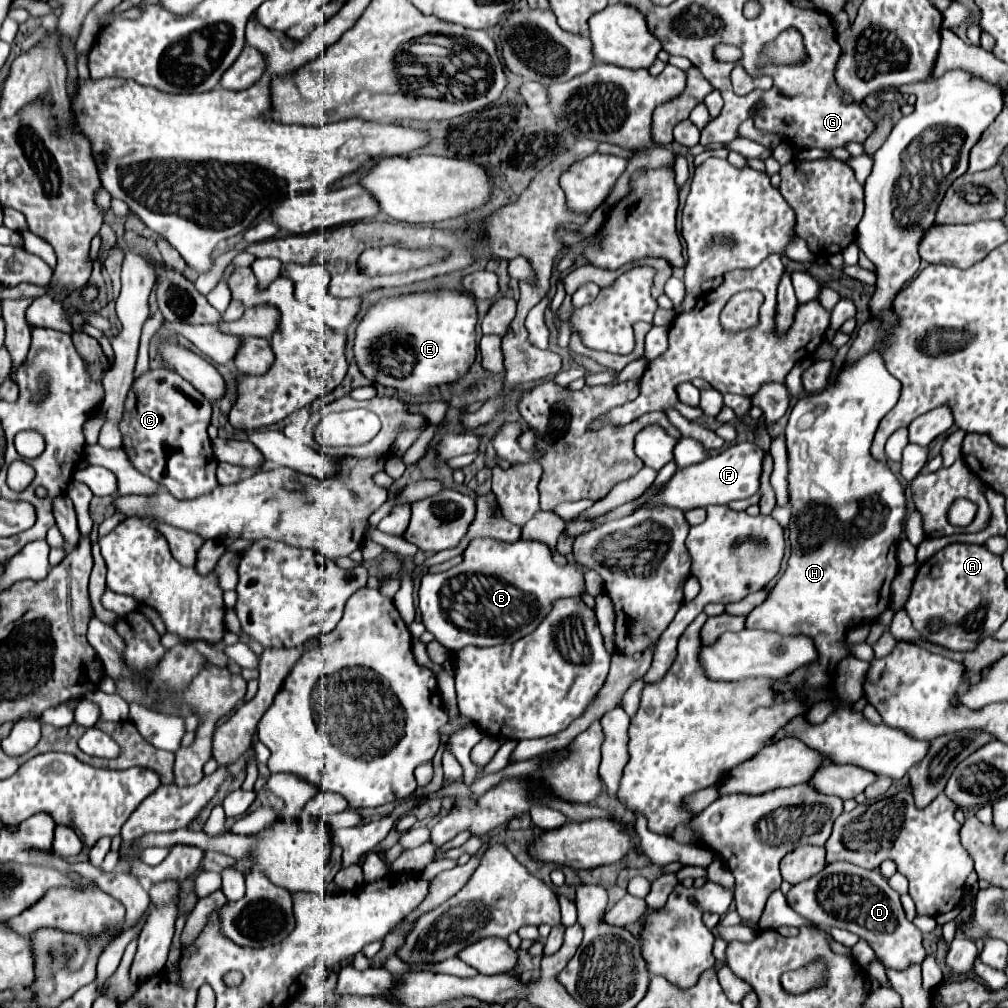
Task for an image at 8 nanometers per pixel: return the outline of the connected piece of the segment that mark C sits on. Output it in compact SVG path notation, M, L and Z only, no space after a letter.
M169 367L149 369L131 383L131 389L125 399L123 417L119 421L119 431L123 437L123 451L127 453L131 465L139 473L161 483L165 489L171 491L171 495L179 499L199 497L203 493L209 493L209 489L215 489L217 485L215 469L219 461L213 455L211 439L207 435L209 421L211 421L211 403L207 397L203 397L203 393L199 393L189 381L185 381L177 371Z

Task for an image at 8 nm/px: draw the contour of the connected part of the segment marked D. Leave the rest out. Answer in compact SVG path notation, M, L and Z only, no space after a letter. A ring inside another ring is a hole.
M845 861L831 863L821 873L811 877L811 881L793 885L785 897L789 907L807 921L821 927L847 929L865 939L877 959L889 969L907 969L911 963L923 963L927 957L921 931L907 921L899 893L891 891L887 879L879 871L861 869Z

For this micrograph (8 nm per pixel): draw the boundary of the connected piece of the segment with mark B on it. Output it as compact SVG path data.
M519 539L515 543L503 543L503 541L471 541L469 547L463 551L463 561L455 567L451 567L445 573L425 573L421 577L419 587L419 611L423 617L425 629L449 651L457 651L465 645L501 645L507 641L517 641L525 633L531 633L537 629L539 621L547 615L547 609L551 609L551 601L559 597L579 597L583 591L583 571L577 563L567 563L565 567L559 567L551 551L545 543L539 541L525 541Z

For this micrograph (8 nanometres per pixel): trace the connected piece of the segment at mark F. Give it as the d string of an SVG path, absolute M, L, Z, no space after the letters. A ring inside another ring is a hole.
M737 443L719 455L711 455L701 463L677 469L677 473L649 499L639 503L637 509L655 509L655 507L675 507L681 511L689 511L695 507L707 505L727 505L729 501L747 499L759 489L759 473L761 473L763 449L755 443Z

